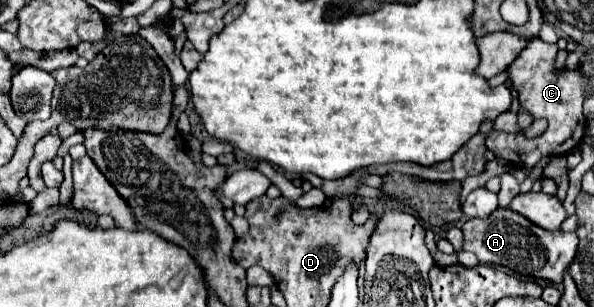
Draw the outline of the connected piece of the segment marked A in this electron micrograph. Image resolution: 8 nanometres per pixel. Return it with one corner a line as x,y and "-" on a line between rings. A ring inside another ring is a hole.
498,208
488,218
472,218
462,226
464,232
464,250
474,252
480,264
498,264
504,268
510,268
516,274
532,276
532,278
544,278
554,284
562,284
564,272
568,270
568,264
572,264
578,248
578,236
576,232
550,232
544,230
530,220
526,220
522,214
516,214
514,210

